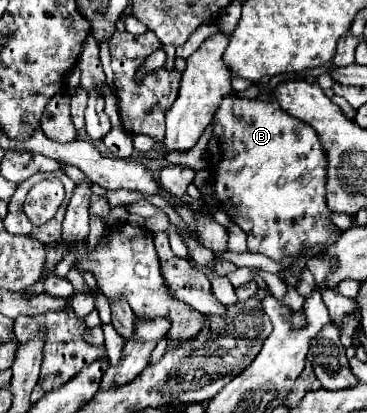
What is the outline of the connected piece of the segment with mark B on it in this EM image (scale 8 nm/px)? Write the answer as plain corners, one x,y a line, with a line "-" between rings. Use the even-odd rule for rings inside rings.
227,94
217,112
213,114
213,134
207,144
210,167
215,167
217,183
214,193
221,208
229,212
231,220
241,226
249,238
247,248
251,252
261,252
275,262
283,262
291,258
291,266
287,266
287,296
281,303
293,310
293,326
303,326
305,318
301,314
303,296
297,294
295,282
303,270
307,270
307,250
319,246
321,252
327,252
331,244
337,242
341,230
331,222
331,210
327,210
325,190
327,190
327,158
323,154
323,144
319,142
319,134
311,130
305,122
291,118
279,110
279,102
265,102
257,98
243,98
237,94

